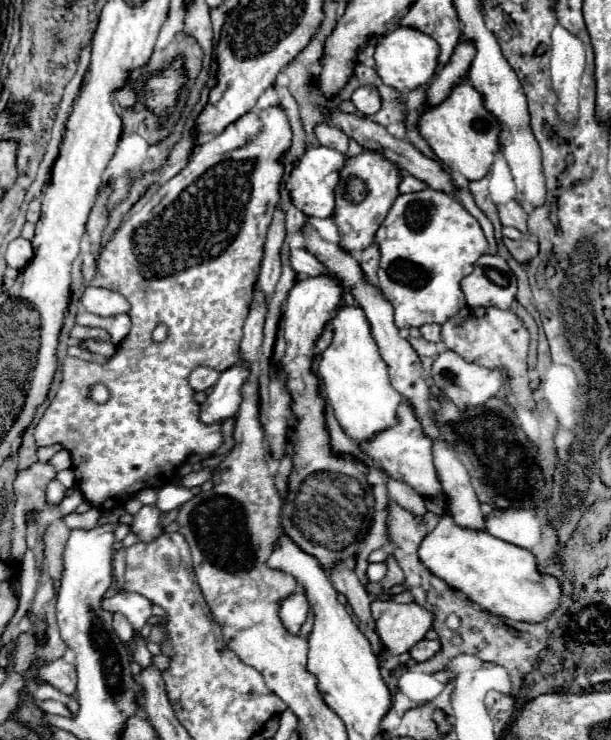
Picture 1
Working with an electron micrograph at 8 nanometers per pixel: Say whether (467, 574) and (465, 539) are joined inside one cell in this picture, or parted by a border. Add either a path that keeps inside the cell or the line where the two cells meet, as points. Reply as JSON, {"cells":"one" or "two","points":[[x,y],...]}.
{"cells":"one","points":[[465,557]]}

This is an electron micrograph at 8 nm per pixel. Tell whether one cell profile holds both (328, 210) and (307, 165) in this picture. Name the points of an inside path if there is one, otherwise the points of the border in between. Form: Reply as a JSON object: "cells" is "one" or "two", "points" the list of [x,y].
{"cells":"one","points":[[329,206],[323,197]]}

